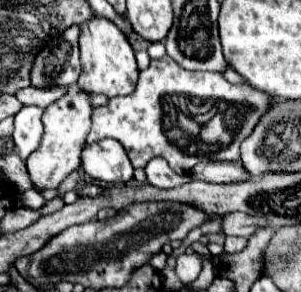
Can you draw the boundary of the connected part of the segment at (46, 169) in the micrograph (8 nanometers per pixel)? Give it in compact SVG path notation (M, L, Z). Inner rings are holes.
M69 92L69 94L65 94L65 98L59 98L57 102L49 104L45 108L43 138L39 142L39 148L25 162L27 174L37 192L57 188L73 170L79 168L79 162L81 162L79 154L81 154L81 146L85 144L85 138L89 132L89 116L91 114L93 114L93 106L89 104L89 96L81 94L81 92L75 96L73 96L73 92Z

